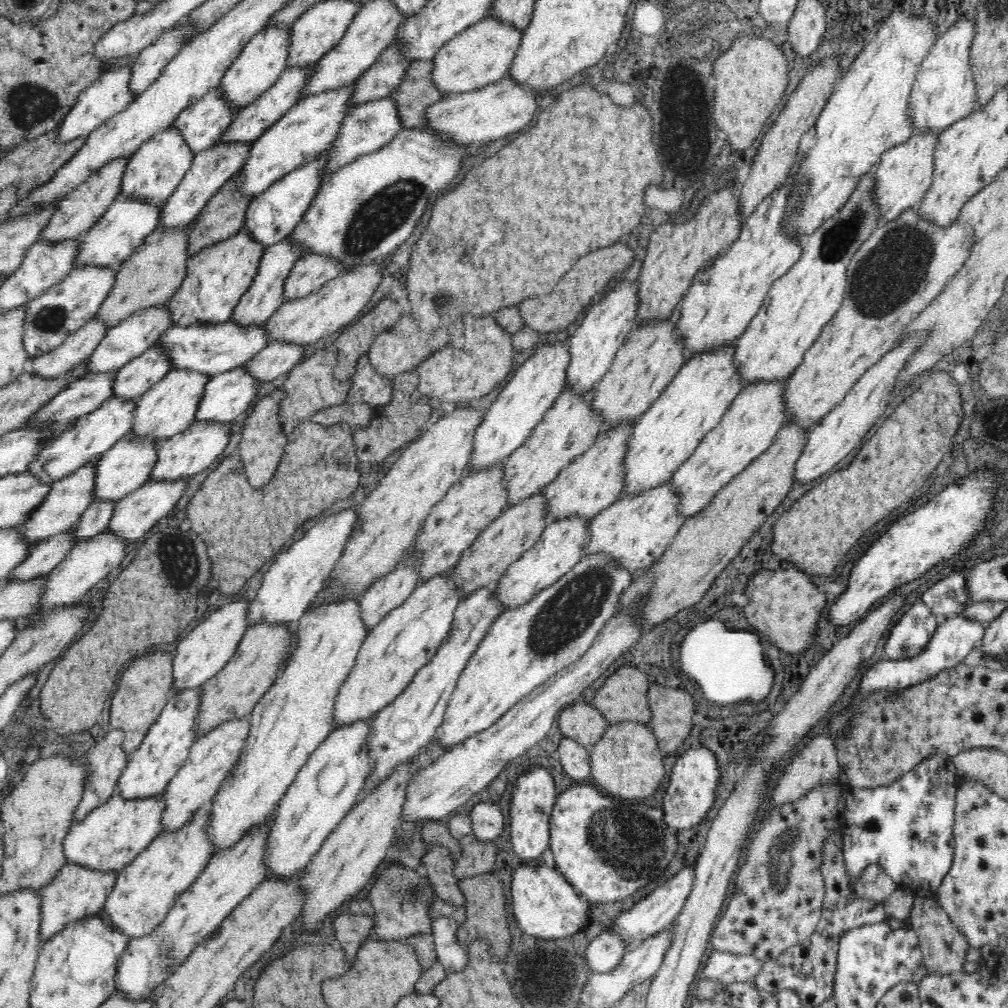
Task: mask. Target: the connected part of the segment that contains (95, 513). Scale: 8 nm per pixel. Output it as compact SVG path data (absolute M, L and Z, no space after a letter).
M95 501L81 516L80 521L74 526L74 543L82 540L92 540L96 535L107 530L116 502Z

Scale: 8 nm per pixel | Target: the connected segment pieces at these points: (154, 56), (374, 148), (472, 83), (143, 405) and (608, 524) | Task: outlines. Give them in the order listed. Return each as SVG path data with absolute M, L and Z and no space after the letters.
M190 28L168 30L139 54L132 65L132 78L128 84L133 97L139 97L162 75L163 69L184 48L182 36L190 36L193 32Z
M386 98L355 105L341 119L340 130L336 139L323 152L321 172L324 176L334 174L342 166L350 164L359 156L373 154L387 146L402 129L401 120L397 116L397 108L393 99Z
M490 16L484 18L449 39L437 50L432 61L430 82L441 94L447 95L475 91L504 79L509 74L522 34L524 32L513 29L511 25L503 25Z
M172 368L164 378L136 400L133 423L128 432L130 440L159 443L175 434L183 433L194 421L198 403L208 381L209 377L204 374L193 373L188 369Z
M672 479L644 491L623 493L620 499L591 520L591 543L585 556L607 552L636 576L641 568L650 567L666 553L680 526L687 520L679 511L680 504L683 504L683 492L672 483Z

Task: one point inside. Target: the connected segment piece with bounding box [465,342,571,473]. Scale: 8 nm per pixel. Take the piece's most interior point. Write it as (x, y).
(520, 406)

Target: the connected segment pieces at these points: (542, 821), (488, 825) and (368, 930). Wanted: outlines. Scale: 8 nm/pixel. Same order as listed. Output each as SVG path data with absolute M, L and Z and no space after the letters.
M532 766L524 776L514 782L510 800L510 842L517 859L529 863L539 863L540 855L549 848L549 814L556 800L554 781L547 770Z
M477 802L470 810L472 830L480 834L480 840L492 840L500 836L504 828L504 816L496 804Z
M344 912L333 921L335 945L344 950L349 962L356 958L357 950L367 938L373 937L373 919L368 915Z

